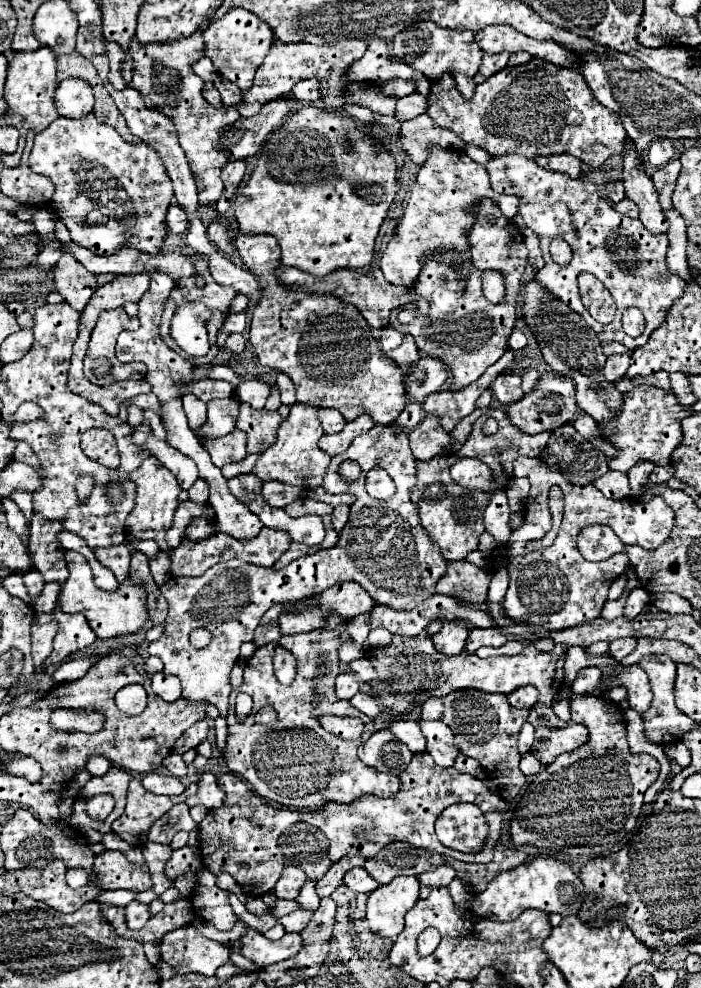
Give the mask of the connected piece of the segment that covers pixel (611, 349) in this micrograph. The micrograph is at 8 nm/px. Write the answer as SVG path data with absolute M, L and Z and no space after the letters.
M604 341L604 343L602 343L602 351L604 351L606 357L618 355L618 353L632 353L630 349L626 349L624 345L620 345L620 343L616 343L616 341Z

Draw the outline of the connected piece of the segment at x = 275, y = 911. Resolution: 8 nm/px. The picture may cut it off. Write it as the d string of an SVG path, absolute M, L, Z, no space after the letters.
M276 899L274 907L270 907L270 913L272 913L276 919L280 919L282 915L286 915L286 913L292 913L294 909L298 909L298 903L296 903L296 899L292 899L292 901L286 901L286 899Z

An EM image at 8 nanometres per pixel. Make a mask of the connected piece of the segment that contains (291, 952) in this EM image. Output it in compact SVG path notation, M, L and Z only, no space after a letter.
M248 929L242 937L242 955L252 959L258 967L268 967L288 957L294 957L304 947L300 933L286 933L280 941L270 941L262 933Z

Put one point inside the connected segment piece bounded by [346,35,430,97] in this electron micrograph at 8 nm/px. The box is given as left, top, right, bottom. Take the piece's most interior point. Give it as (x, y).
(375, 64)

